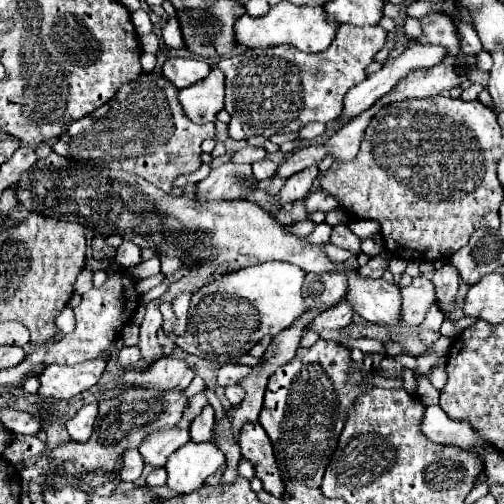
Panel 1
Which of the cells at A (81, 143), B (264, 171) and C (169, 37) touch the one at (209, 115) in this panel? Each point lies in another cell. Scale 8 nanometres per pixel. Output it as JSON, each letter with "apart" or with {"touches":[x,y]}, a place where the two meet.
{"A":{"touches":[185,113]},"B":"apart","C":"apart"}

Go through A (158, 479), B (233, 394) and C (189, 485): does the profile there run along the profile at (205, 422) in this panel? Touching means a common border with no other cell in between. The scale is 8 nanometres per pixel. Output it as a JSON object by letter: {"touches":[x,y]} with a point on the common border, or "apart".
{"A":"apart","B":"apart","C":{"touches":[200,441]}}

